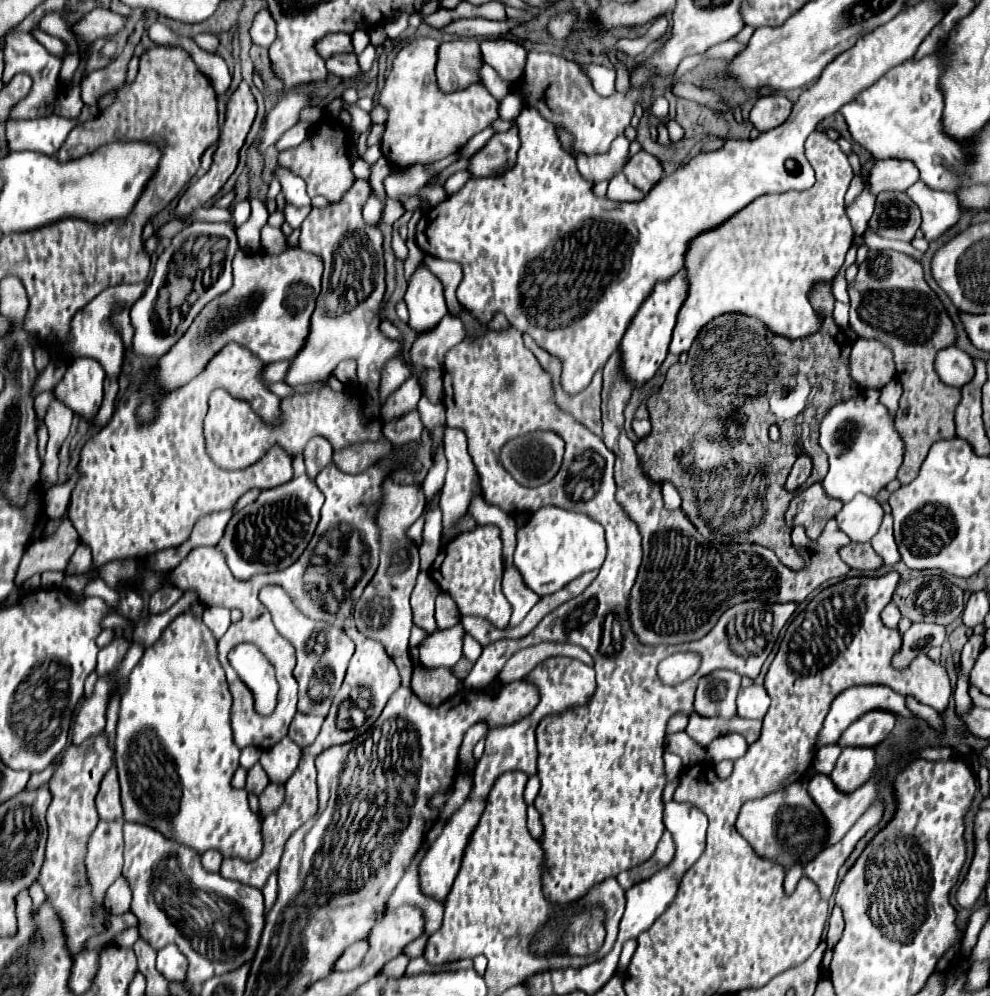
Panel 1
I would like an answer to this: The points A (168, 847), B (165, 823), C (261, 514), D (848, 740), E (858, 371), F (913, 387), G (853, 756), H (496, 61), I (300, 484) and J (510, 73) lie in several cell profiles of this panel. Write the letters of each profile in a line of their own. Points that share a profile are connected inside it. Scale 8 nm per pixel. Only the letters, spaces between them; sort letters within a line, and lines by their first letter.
A
B
C I
D
E
F
G
H J

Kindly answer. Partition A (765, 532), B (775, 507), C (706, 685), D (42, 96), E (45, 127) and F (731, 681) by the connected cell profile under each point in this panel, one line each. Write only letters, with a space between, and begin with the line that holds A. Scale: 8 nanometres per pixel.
A B
C F
D
E

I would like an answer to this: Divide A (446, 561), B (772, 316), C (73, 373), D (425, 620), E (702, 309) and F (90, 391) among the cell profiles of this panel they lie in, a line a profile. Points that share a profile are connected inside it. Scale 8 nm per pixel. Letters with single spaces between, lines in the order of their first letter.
A
B E
C F
D

